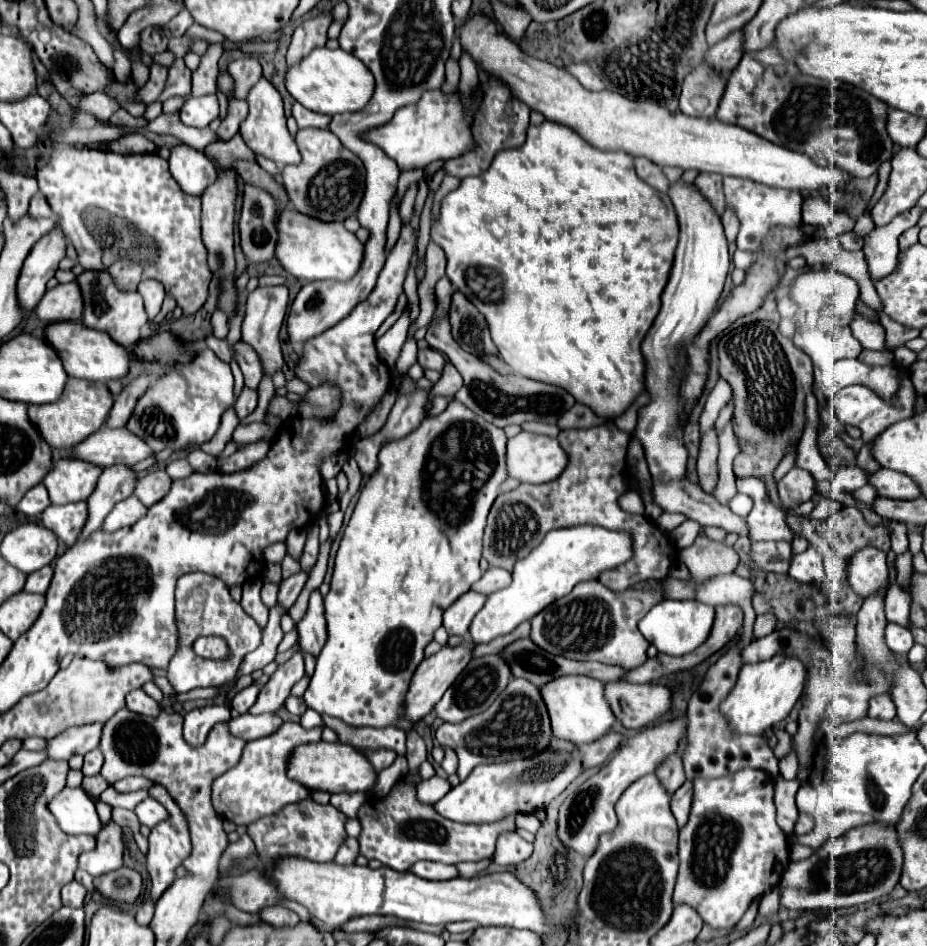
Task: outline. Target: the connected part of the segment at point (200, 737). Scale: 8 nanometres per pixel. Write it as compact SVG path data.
M215 704L215 706L205 706L197 708L185 714L185 724L183 724L183 736L191 746L201 746L209 734L209 730L217 722L227 722L231 718L231 708L225 704Z

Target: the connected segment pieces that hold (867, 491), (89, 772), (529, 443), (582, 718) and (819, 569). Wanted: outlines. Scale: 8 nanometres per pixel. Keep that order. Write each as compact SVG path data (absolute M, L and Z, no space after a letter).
M865 484L863 488L859 488L857 492L853 492L853 496L855 498L859 498L859 500L863 500L863 502L873 502L875 498L877 498L877 488L873 488L873 484Z
M95 748L95 750L85 754L85 764L81 770L85 776L93 776L93 774L99 774L101 766L103 766L103 754L99 748Z
M521 432L515 438L507 440L507 470L511 477L508 476L509 480L501 485L501 494L511 492L521 484L545 484L549 480L555 480L565 470L567 464L569 464L569 454L561 448L557 438L549 438L533 432Z
M563 676L553 680L553 684L547 684L545 688L541 688L541 694L545 696L545 704L549 708L553 734L577 746L591 744L593 740L599 740L605 734L609 734L617 718L609 702L605 700L603 692L605 692L605 684L589 676Z
M809 546L805 552L795 554L787 572L793 580L801 584L811 584L811 582L821 582L825 580L825 570L823 570L823 560L821 554Z

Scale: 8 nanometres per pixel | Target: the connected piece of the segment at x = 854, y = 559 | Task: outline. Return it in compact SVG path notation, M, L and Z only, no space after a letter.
M865 546L857 550L847 562L847 576L845 582L859 594L867 596L873 590L887 586L887 554L883 550L875 550Z

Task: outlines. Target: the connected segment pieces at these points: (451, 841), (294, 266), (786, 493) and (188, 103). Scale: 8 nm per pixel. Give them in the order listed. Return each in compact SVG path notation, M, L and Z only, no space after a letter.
M399 780L391 794L379 802L365 802L359 810L361 836L359 846L365 858L375 858L385 866L405 872L417 860L431 860L441 864L457 864L457 862L479 862L491 858L495 852L495 840L501 832L515 828L515 816L507 816L497 822L485 824L461 824L451 822L433 812L433 806L425 806L415 798L415 786L403 784Z
M291 208L281 212L277 220L279 242L275 248L275 256L281 266L299 280L351 280L361 268L365 256L365 244L357 240L353 232L349 232L341 222L325 224L319 220L309 220L309 216L299 216Z
M793 466L779 482L777 482L777 490L783 502L783 508L789 506L799 506L807 500L813 498L815 494L815 478L811 476L811 472Z
M215 94L189 96L181 108L181 122L193 128L205 128L219 116L219 104Z

